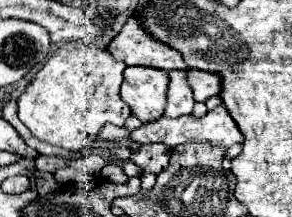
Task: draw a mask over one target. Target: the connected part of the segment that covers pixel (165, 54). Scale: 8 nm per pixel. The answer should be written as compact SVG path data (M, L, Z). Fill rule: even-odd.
M132 17L122 27L120 35L110 41L108 53L116 61L124 61L126 65L144 65L164 71L186 67L178 51L166 47L166 43L158 43L158 39L150 39L150 35L142 31L142 19Z

